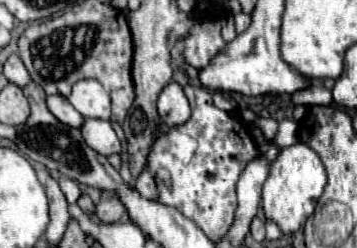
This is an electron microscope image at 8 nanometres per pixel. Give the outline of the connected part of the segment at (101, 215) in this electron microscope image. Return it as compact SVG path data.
M104 192L102 200L96 206L96 216L104 224L120 222L122 216L124 216L124 212L126 212L126 208L122 206L122 202L114 194L110 194L110 192Z

